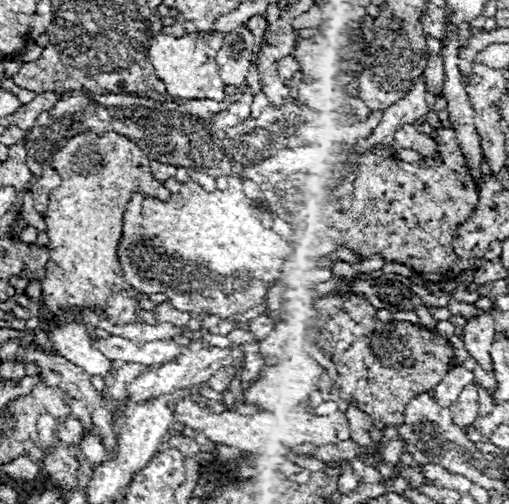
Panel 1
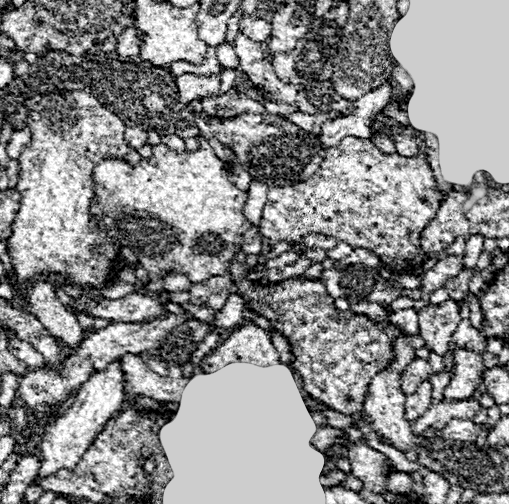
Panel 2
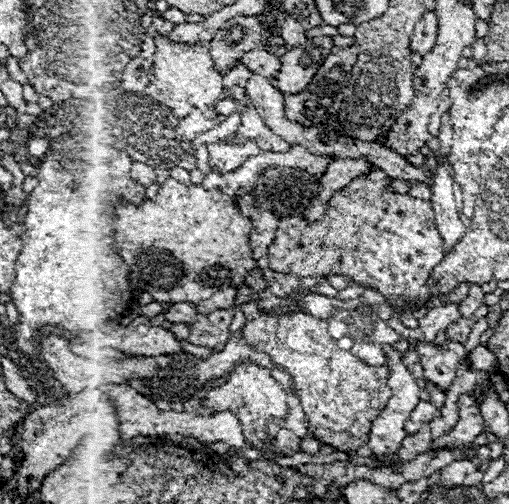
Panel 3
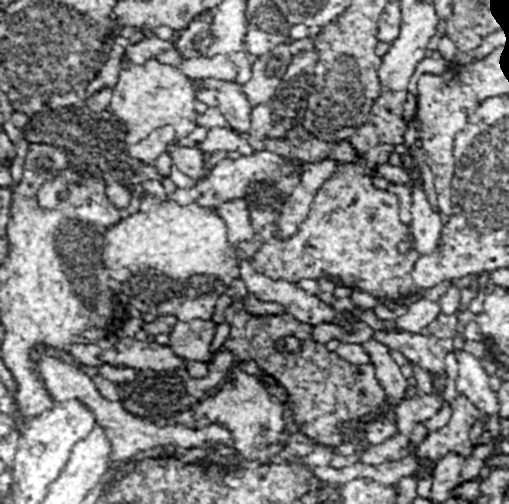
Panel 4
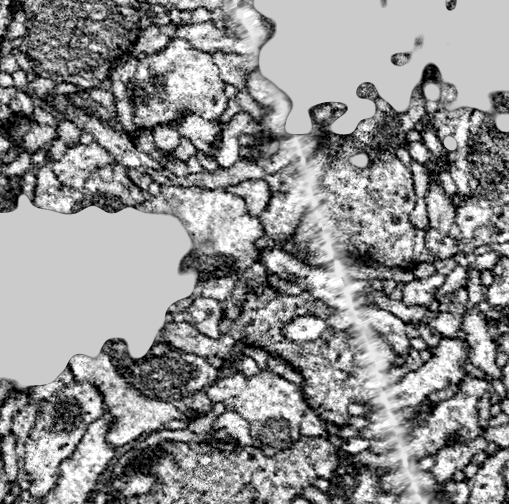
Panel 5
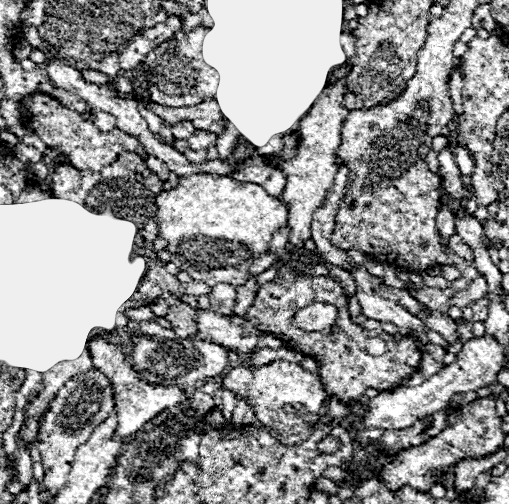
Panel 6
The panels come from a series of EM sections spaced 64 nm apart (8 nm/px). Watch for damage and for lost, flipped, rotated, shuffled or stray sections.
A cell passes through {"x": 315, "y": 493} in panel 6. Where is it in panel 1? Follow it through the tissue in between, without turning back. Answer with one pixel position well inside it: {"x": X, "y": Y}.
{"x": 347, "y": 483}

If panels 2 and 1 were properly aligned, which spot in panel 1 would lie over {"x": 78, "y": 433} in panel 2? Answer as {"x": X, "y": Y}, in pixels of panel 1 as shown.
{"x": 121, "y": 476}

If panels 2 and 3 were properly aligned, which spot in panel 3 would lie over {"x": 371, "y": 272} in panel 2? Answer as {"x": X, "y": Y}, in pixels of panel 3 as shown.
{"x": 376, "y": 310}

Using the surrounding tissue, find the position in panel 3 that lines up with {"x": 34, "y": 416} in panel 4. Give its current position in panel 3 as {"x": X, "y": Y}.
{"x": 42, "y": 405}

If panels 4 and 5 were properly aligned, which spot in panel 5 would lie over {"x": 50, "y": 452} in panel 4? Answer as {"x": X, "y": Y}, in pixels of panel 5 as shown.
{"x": 66, "y": 428}

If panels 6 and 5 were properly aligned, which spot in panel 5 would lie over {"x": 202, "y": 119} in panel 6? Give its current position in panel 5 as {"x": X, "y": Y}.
{"x": 183, "y": 133}

